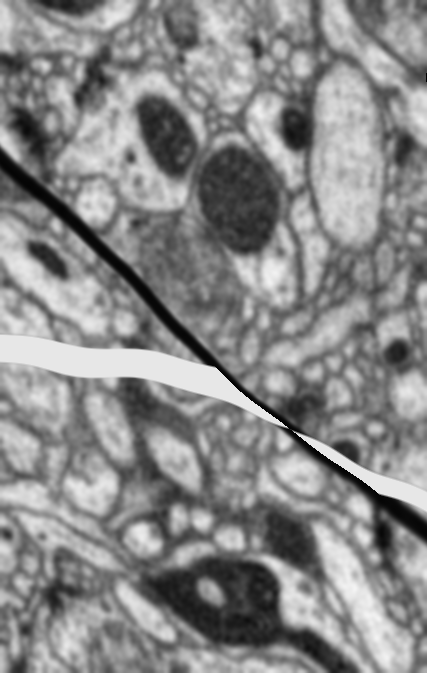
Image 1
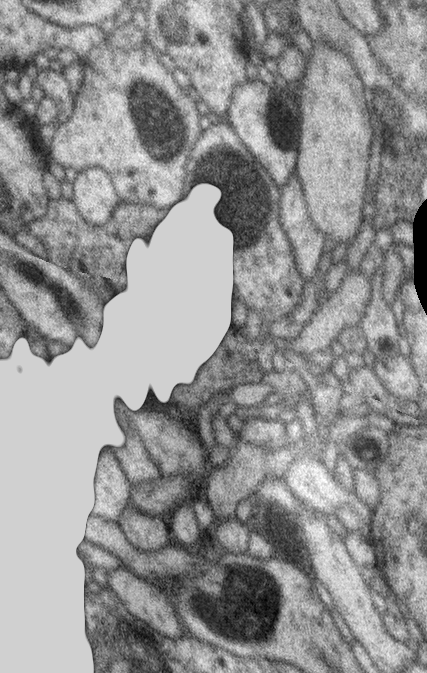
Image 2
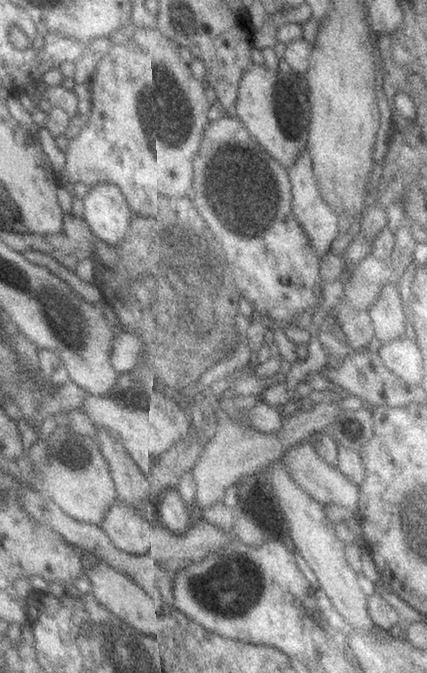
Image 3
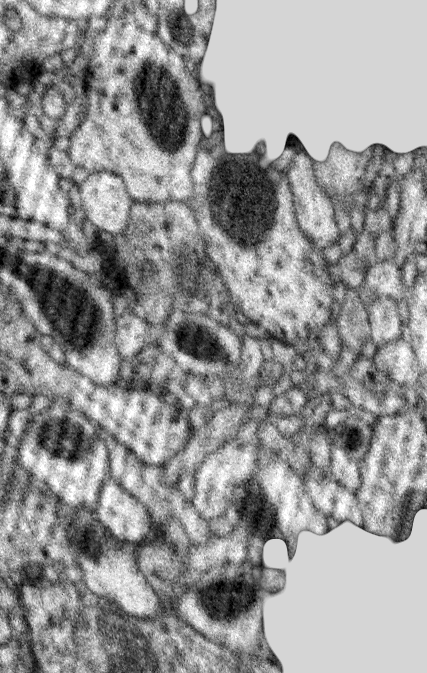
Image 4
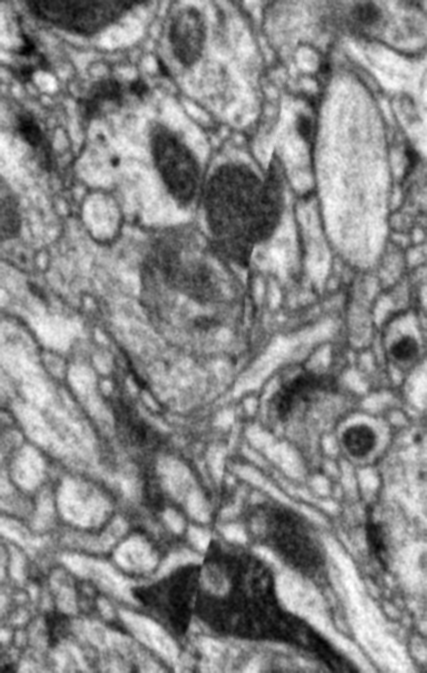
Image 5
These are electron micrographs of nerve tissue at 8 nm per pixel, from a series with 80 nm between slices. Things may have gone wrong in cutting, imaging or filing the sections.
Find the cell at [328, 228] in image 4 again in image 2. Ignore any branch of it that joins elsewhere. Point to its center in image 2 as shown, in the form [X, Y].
[306, 243]

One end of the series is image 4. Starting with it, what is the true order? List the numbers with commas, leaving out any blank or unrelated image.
4, 3, 2, 1, 5

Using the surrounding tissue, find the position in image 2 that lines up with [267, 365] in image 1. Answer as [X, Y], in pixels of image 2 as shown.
[284, 374]

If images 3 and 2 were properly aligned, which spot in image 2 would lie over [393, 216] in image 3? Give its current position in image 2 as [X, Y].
[382, 223]

